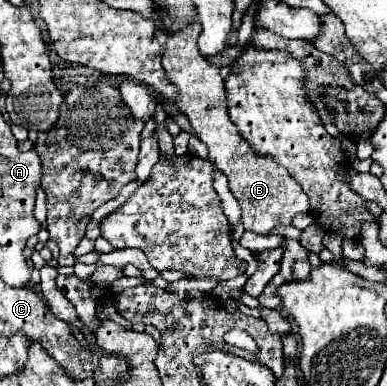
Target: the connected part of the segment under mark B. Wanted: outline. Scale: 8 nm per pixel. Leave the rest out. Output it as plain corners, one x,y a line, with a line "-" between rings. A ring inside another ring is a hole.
192,22
190,26
186,26
184,30
178,30
174,34
170,34
166,46
164,46
164,54
162,54
162,66
170,78
170,82
174,82
178,86
178,94
176,94
176,106
180,108
182,114
188,116
192,128
196,130
198,138
208,146
210,150
210,160
216,164
216,168
220,168
230,182
230,190
232,194
238,198
240,208
242,208
242,222
246,230
252,232
270,232
274,226
278,224
290,224
292,216
298,212
308,212
310,210
310,202
308,196
304,194
302,186
288,174
288,170
284,166
280,166
274,158
264,158
260,154
256,154
252,150
252,146
240,136
238,128
232,124
232,120
228,118
228,110
226,110
226,98
224,98
224,78
220,74
220,68
212,66
198,50
198,40
200,36
200,24

